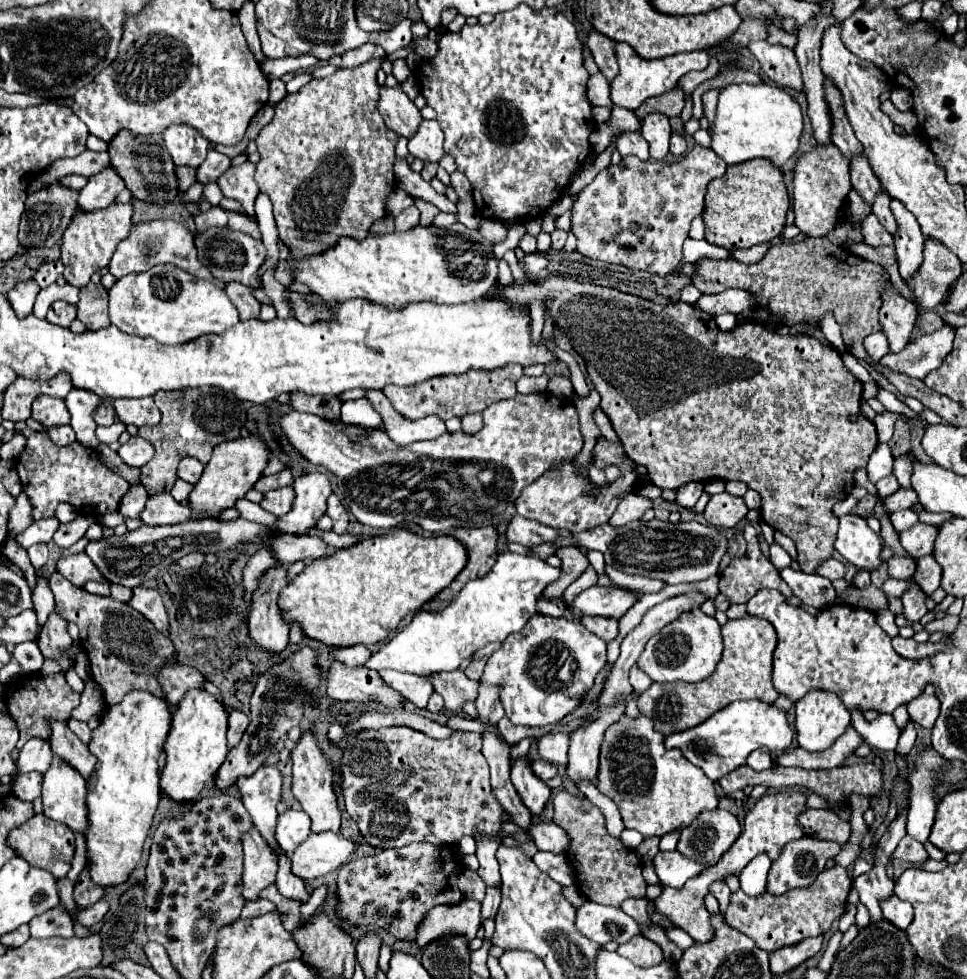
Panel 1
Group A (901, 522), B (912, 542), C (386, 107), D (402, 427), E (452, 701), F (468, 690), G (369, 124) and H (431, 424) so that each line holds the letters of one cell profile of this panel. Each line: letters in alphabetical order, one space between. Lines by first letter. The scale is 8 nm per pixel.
A
B
C
D H
E F
G

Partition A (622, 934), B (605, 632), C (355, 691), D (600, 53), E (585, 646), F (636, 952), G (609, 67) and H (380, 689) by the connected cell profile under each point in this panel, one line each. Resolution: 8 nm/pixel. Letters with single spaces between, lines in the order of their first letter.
A
B
C H
D G
E
F

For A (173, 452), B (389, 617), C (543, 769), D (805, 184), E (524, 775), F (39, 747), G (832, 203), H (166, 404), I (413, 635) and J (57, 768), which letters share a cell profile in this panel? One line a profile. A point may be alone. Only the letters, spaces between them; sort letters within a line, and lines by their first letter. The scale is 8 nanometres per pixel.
A H
B
C
D G
E
F
I
J

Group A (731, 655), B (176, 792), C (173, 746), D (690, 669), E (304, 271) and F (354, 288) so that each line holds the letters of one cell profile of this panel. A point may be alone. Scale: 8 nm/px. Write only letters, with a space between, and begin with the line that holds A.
A
B C
D
E F

